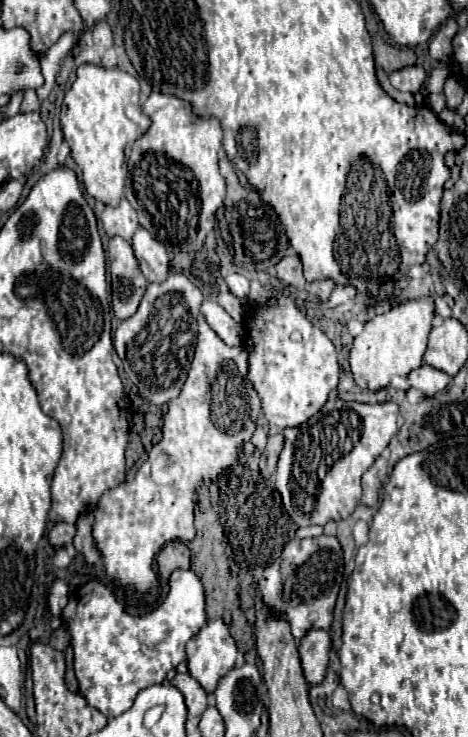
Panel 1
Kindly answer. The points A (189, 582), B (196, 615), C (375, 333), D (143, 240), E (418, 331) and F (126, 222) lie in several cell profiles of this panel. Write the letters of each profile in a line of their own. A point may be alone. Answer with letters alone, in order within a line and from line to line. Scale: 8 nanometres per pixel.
A B
C E
D
F

